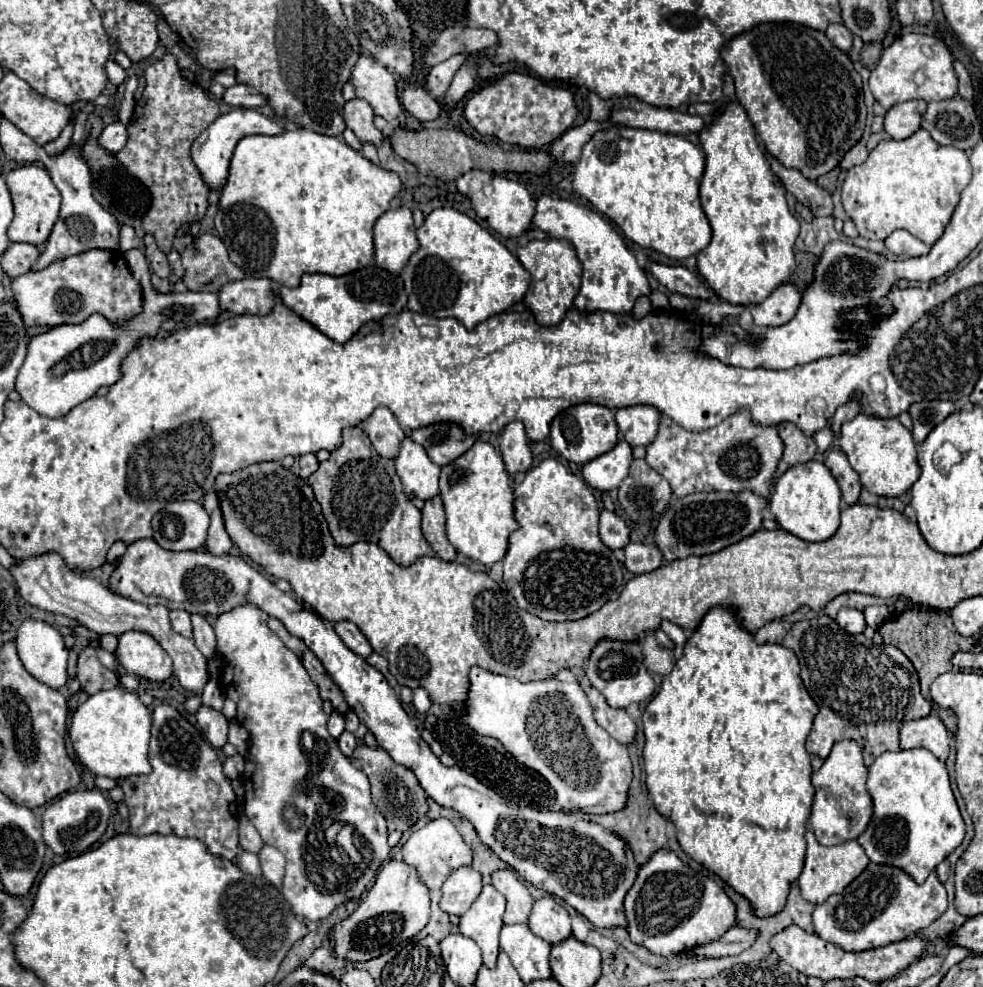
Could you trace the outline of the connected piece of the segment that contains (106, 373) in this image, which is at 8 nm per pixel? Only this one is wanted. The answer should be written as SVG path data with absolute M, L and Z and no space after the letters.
M129 249L123 253L129 271L141 283L143 289L143 309L139 315L127 319L121 325L111 325L111 321L99 313L89 315L83 323L57 325L47 333L31 339L27 347L27 357L16 380L15 390L21 399L45 417L63 417L75 405L87 401L103 385L113 385L121 379L123 359L143 341L153 339L165 319L179 319L179 323L195 325L215 319L221 309L215 293L159 293L151 283L151 271L141 249Z

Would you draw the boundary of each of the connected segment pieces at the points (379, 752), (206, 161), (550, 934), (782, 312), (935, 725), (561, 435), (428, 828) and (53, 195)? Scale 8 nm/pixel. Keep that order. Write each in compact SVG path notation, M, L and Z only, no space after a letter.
M357 745L355 751L351 753L349 761L369 777L373 803L379 809L379 813L385 817L389 831L401 831L403 833L409 827L413 827L423 815L427 815L427 811L429 811L427 795L425 795L423 787L419 785L415 773L411 769L395 763L385 749L369 747L369 745Z
M231 109L225 115L219 115L205 131L199 133L199 137L193 141L191 145L191 159L203 179L203 183L211 189L211 191L221 191L223 185L227 183L227 175L229 175L229 161L233 155L235 145L247 137L247 135L277 135L283 133L283 127L275 121L269 119L253 109Z
M551 895L535 901L527 925L537 937L543 937L551 945L557 945L571 935L571 917L567 909Z
M793 283L779 285L763 303L753 305L751 313L759 327L779 327L791 321L801 303L801 293Z
M927 715L915 721L909 721L901 727L901 747L925 747L935 753L941 761L949 755L949 731L937 715Z
M583 403L559 413L551 423L551 445L553 449L571 463L587 463L607 451L611 451L619 441L619 429L615 423L615 413L609 407Z
M435 819L411 833L407 843L403 845L403 859L419 869L419 877L429 889L441 889L443 881L449 877L451 871L463 865L471 865L473 853L449 819Z
M23 165L9 171L7 187L11 191L15 209L15 219L9 225L9 239L15 243L31 243L31 245L45 243L59 217L59 203L61 203L59 189L53 185L49 173L37 165Z

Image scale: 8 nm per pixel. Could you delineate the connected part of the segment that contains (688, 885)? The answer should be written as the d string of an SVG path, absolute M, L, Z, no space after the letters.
M659 849L641 865L635 885L625 897L627 931L631 941L647 947L655 955L677 955L719 939L735 925L735 903L717 881L685 865L671 849Z

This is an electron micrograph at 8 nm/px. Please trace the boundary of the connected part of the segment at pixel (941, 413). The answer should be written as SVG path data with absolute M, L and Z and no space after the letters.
M921 401L911 405L909 413L913 419L913 439L921 443L935 425L955 413L955 405L951 401Z

